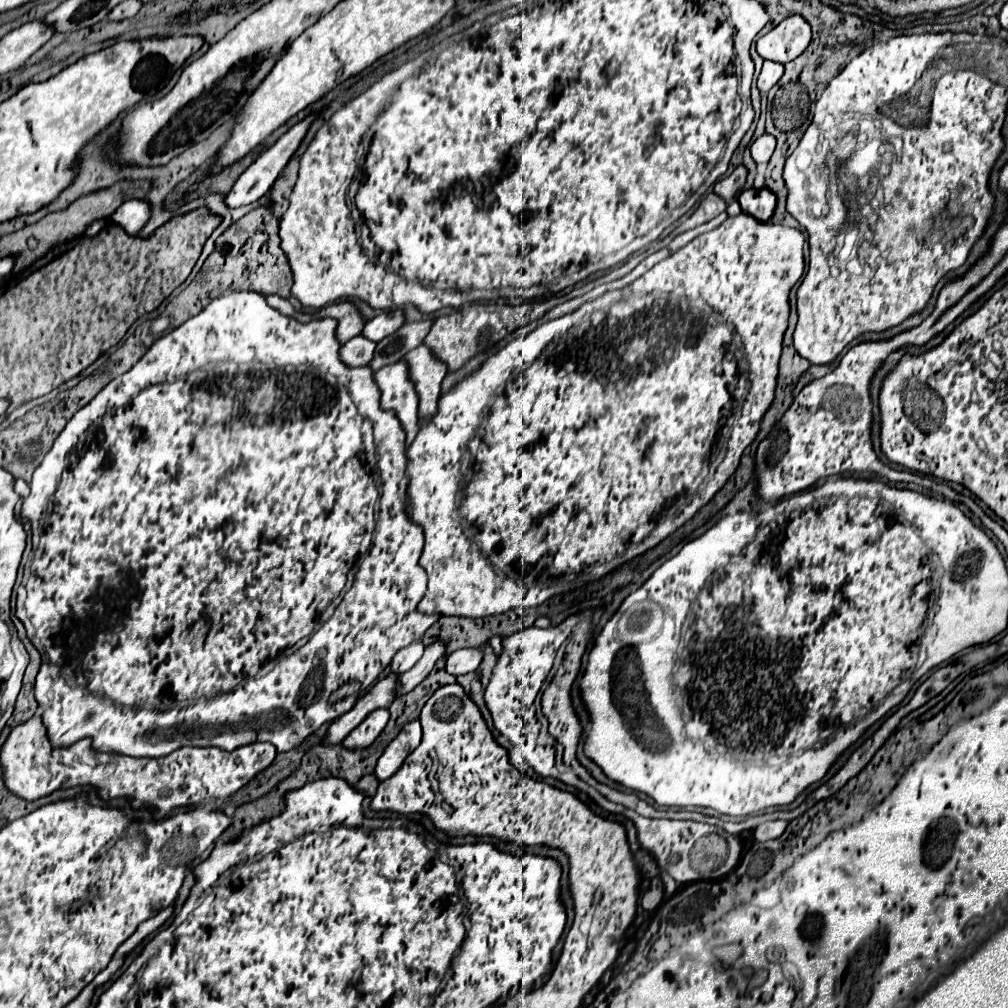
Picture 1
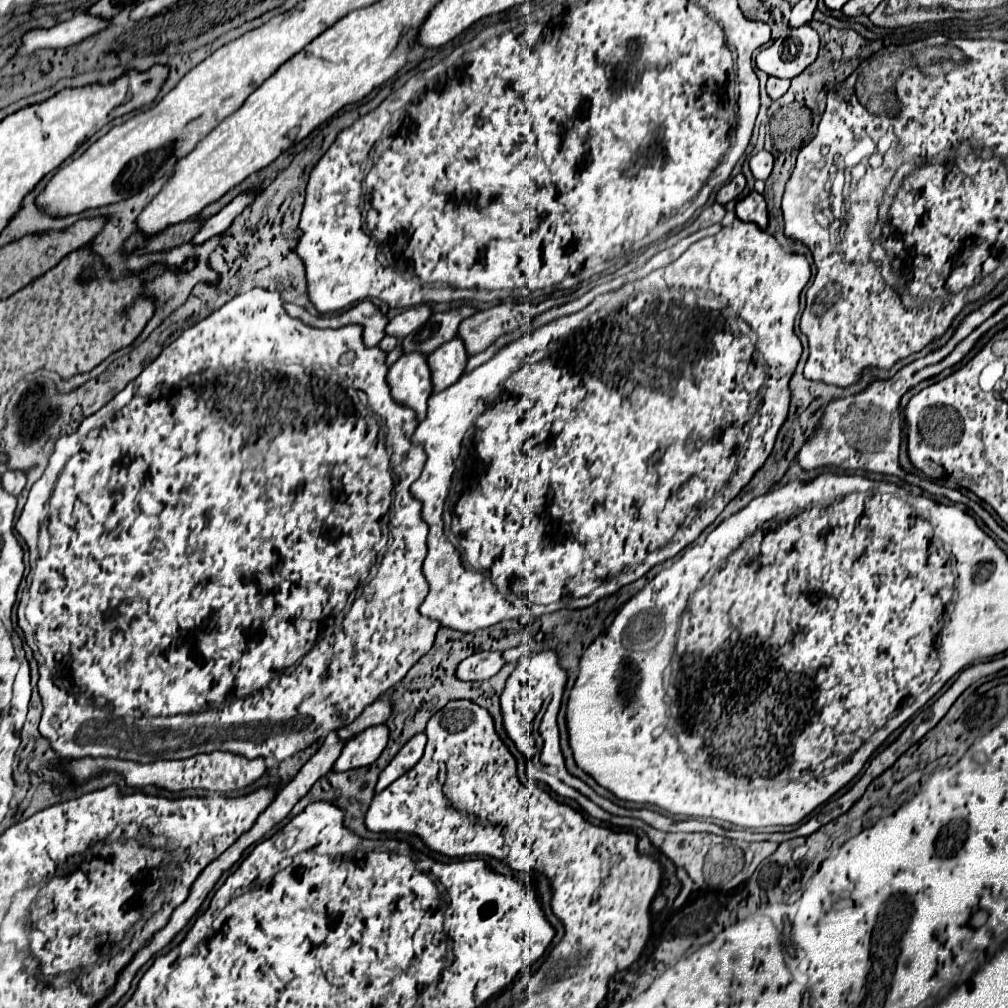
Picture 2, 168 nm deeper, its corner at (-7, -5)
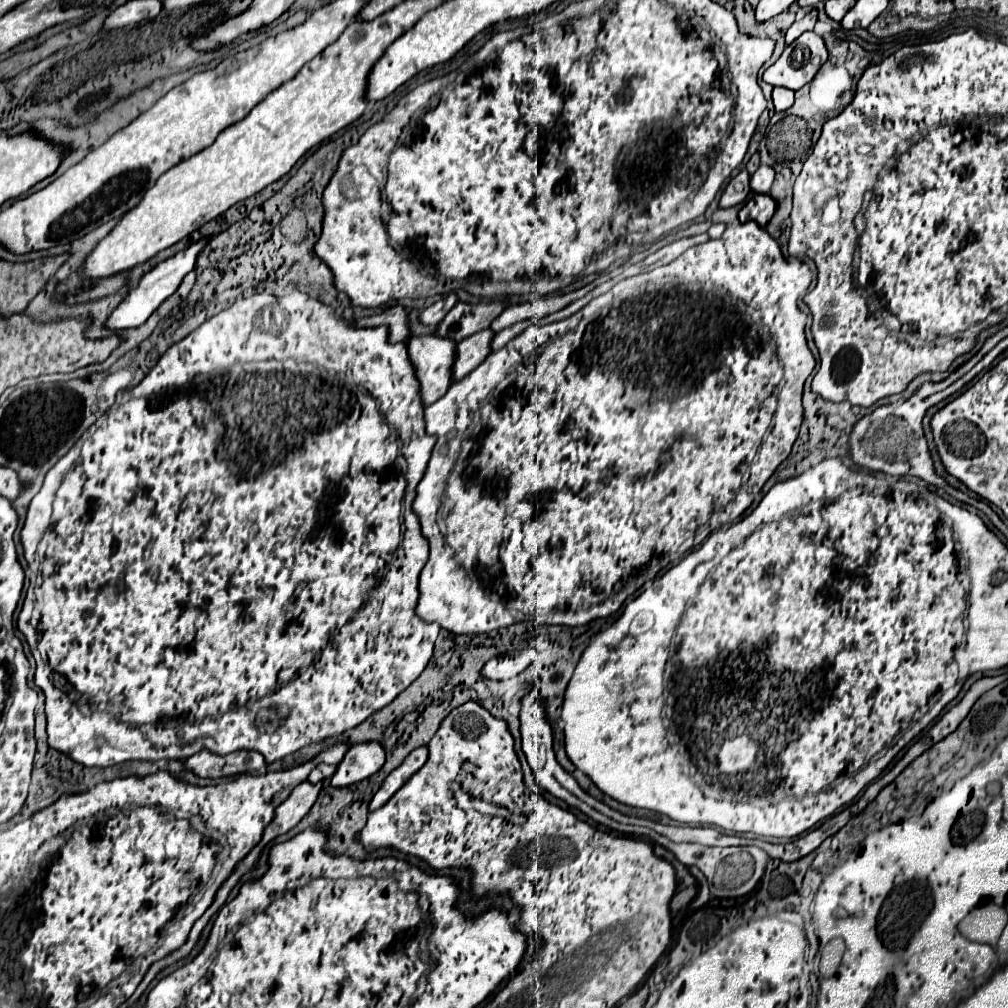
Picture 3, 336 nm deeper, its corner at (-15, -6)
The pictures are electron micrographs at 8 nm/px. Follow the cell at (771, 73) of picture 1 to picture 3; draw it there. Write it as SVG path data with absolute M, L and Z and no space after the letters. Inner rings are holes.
M775 87L773 89L773 103L775 111L785 111L793 105L793 95L795 91L787 91L787 87Z

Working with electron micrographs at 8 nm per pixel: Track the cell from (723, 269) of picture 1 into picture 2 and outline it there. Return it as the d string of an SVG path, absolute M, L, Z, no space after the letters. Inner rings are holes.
M735 220L731 226L721 228L715 236L695 242L675 262L651 272L645 278L627 282L619 290L601 294L577 314L557 318L553 322L539 326L529 334L523 334L515 342L503 346L499 354L495 354L489 362L463 374L459 382L455 382L447 390L431 394L427 416L413 434L413 442L423 444L427 454L427 462L423 466L419 480L411 484L411 494L423 504L421 516L429 524L429 538L427 538L429 552L423 562L423 576L429 582L429 594L425 602L419 606L419 612L431 620L439 620L447 628L459 632L475 632L479 628L489 628L509 618L541 616L563 608L581 610L595 604L601 598L615 594L621 586L635 582L649 568L667 558L673 558L687 544L697 540L697 536L709 524L715 522L715 518L723 512L723 508L749 484L755 472L765 464L765 460L773 450L777 432L787 420L789 380L801 358L801 342L793 332L793 322L799 312L799 294L809 282L809 278L811 278L811 268L803 254L791 254L769 232L759 230L759 226ZM753 400L759 402L757 410L749 410ZM755 412L759 414L759 422L751 430L747 428L747 424L751 422ZM467 430L473 432L467 490L461 494L459 502L455 504L453 522L451 522L451 532L459 538L459 548L463 552L459 554L443 534L441 514L445 498L449 494L451 476L455 472L455 458L459 456L461 440Z

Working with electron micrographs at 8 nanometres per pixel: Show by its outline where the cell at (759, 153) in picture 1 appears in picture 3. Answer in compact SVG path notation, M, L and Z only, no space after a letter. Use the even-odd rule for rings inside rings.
M761 163L759 169L751 175L751 189L753 189L755 193L769 193L769 187L771 187L773 179L775 179L773 167Z

